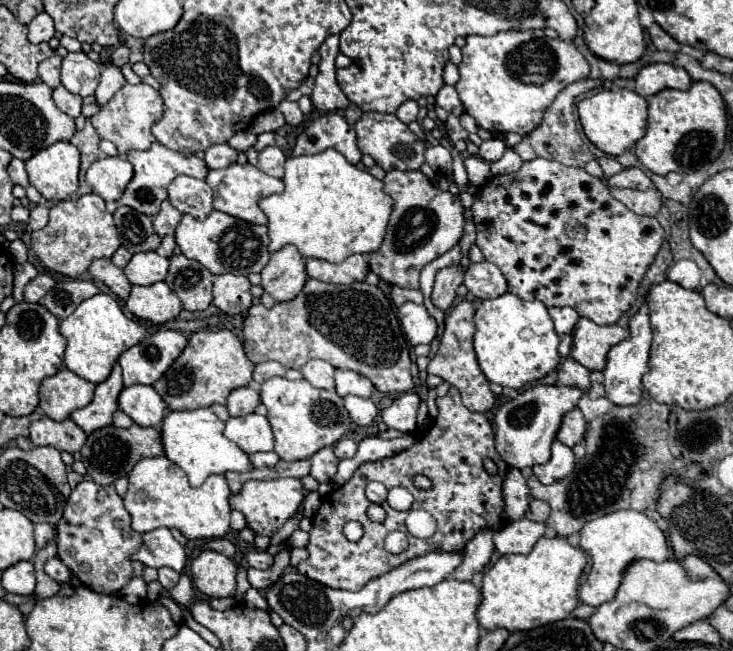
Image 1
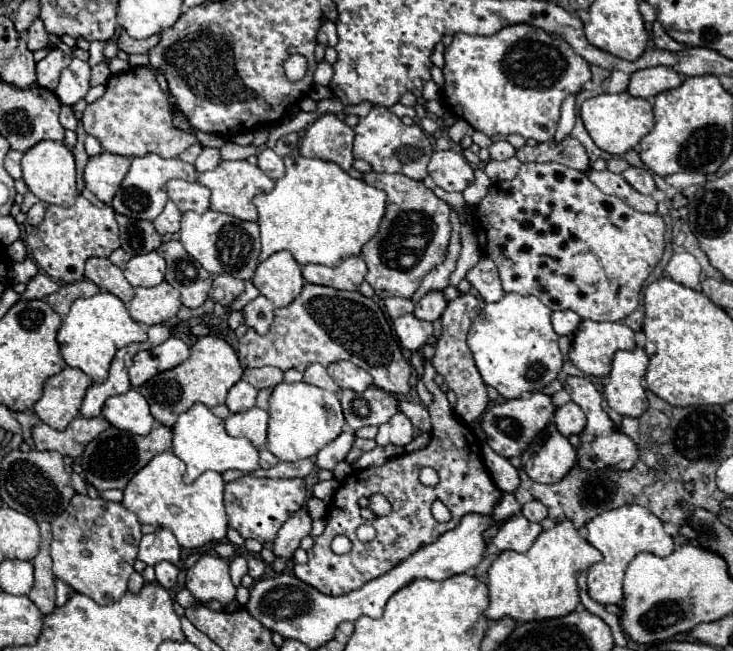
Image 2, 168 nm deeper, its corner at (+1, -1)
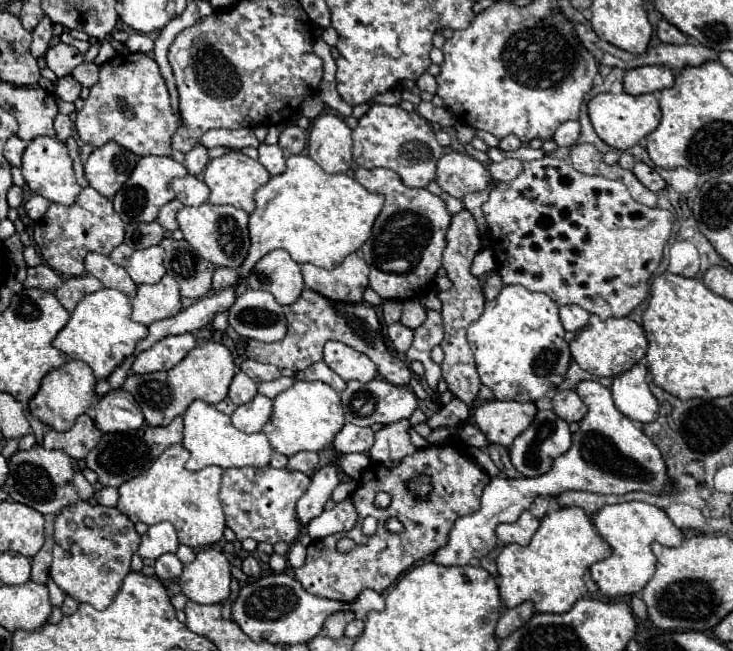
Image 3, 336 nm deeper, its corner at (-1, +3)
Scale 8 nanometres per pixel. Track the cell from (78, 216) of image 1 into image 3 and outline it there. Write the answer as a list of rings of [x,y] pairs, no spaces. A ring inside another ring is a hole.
[[[93,187],[81,189],[77,201],[69,207],[51,203],[43,219],[35,225],[35,245],[39,247],[45,263],[65,277],[83,275],[83,259],[87,253],[97,251],[109,255],[117,245],[123,243],[125,237],[125,223],[121,221],[119,213],[113,209],[111,199],[97,193]]]

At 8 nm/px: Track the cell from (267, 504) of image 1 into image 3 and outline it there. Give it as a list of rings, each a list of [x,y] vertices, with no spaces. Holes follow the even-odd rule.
[[[239,467],[239,469],[225,469],[223,483],[221,483],[221,503],[227,515],[227,527],[231,527],[239,541],[251,537],[257,543],[267,541],[275,545],[277,541],[293,543],[299,533],[301,525],[295,517],[295,503],[309,487],[309,475],[289,469],[275,469],[267,467]]]

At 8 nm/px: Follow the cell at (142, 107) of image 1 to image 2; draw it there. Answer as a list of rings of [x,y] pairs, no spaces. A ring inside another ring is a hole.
[[[129,67],[123,73],[111,75],[105,87],[107,87],[105,95],[89,103],[81,119],[85,133],[99,139],[105,151],[129,159],[143,157],[147,153],[155,153],[163,159],[169,159],[169,157],[177,157],[189,145],[197,143],[195,135],[189,135],[173,127],[169,117],[167,97],[159,89],[155,71],[151,67]]]

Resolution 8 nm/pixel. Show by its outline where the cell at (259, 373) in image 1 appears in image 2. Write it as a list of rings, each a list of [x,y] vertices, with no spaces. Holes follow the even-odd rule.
[[[259,367],[259,369],[245,369],[243,379],[249,381],[257,389],[275,387],[283,381],[283,371],[277,367]]]

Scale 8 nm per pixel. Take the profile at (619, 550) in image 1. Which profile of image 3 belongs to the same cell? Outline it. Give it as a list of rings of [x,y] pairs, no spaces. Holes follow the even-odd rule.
[[[629,501],[629,503],[617,503],[607,505],[593,517],[593,525],[597,527],[599,535],[611,545],[613,553],[589,567],[593,581],[597,583],[599,591],[613,599],[623,595],[635,595],[639,593],[647,581],[655,573],[655,555],[651,553],[651,543],[657,541],[665,547],[675,547],[683,541],[681,531],[673,525],[673,521],[665,515],[663,509],[643,503],[643,501]]]

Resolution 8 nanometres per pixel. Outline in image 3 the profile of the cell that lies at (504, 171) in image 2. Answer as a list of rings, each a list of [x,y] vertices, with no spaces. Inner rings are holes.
[[[507,157],[501,163],[489,163],[487,171],[491,173],[491,177],[495,181],[511,181],[511,179],[515,179],[523,171],[523,163],[519,159]]]

